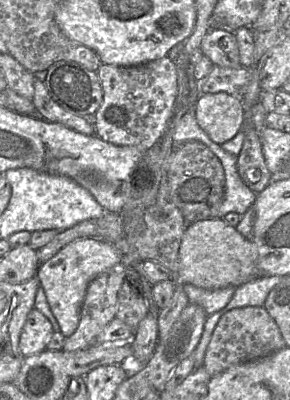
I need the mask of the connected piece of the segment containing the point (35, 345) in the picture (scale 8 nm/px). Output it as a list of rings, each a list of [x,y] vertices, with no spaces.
[[[33,308],[20,333],[18,346],[21,354],[26,357],[44,351],[53,332],[46,316]]]

